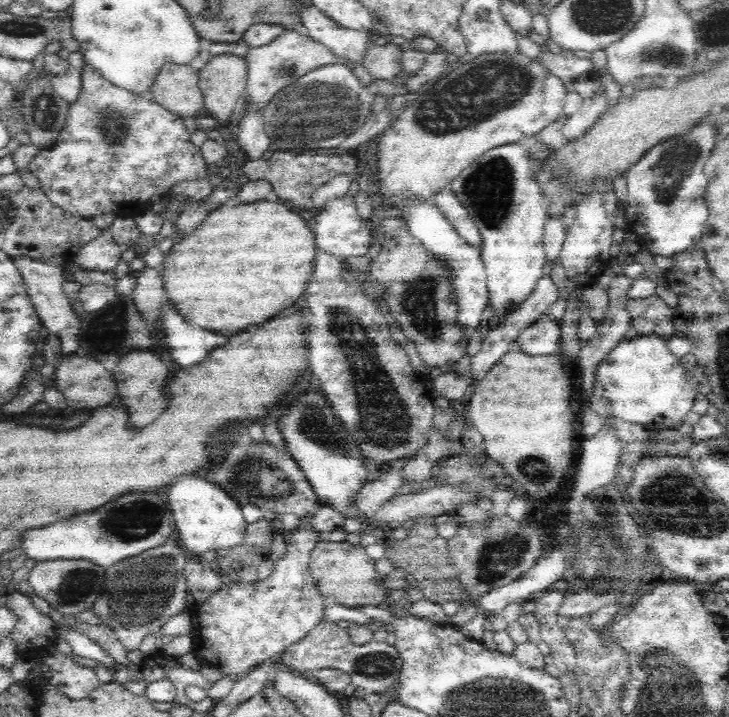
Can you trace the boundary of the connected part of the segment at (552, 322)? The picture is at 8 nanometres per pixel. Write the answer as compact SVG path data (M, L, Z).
M550 311L522 331L510 349L526 350L528 354L554 354L560 348L560 321Z

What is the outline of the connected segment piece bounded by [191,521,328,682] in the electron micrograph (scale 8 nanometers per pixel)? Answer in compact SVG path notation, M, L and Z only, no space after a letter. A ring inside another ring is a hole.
M304 521L302 525L287 535L288 546L286 554L275 562L273 573L264 580L256 579L253 583L224 584L218 592L212 594L212 612L204 614L204 622L198 624L198 632L192 634L194 644L191 653L196 657L200 666L208 665L218 672L220 678L238 681L259 668L269 658L278 657L294 644L301 642L304 636L321 621L324 607L328 604L316 586L309 571L311 552L318 544L318 532L312 530Z

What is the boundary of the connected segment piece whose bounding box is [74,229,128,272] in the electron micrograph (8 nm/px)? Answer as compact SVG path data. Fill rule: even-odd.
M109 229L101 230L96 238L87 242L74 257L76 265L84 270L114 271L115 266L128 255L114 240Z

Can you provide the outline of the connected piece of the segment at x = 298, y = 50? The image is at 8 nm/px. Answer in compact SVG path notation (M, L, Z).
M286 29L276 40L269 42L266 46L251 48L244 57L248 65L245 98L242 100L243 103L238 104L233 122L241 114L241 108L246 103L254 103L263 108L274 93L294 82L296 78L311 73L320 66L328 66L328 64L336 62L336 58L323 44L316 42L310 36L299 34L293 29Z

